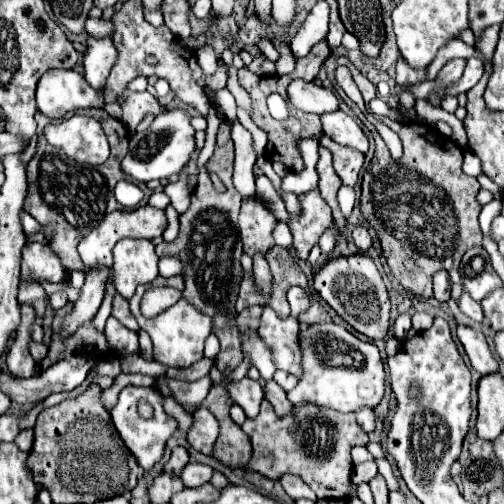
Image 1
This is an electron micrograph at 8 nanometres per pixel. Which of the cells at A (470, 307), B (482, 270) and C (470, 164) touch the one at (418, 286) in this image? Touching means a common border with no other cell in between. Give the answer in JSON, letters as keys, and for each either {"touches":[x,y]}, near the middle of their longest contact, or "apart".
{"A":"apart","B":{"touches":[465,253]},"C":{"touches":[464,171]}}

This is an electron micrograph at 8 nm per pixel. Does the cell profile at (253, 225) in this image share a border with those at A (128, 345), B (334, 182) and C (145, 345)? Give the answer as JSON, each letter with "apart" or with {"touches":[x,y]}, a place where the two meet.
{"A":"apart","B":"apart","C":"apart"}

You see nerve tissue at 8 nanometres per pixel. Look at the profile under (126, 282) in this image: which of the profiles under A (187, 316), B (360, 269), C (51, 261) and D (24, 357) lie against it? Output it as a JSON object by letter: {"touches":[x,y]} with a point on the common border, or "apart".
{"A":{"touches":[141,284]},"B":"apart","C":"apart","D":"apart"}

